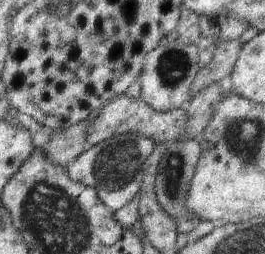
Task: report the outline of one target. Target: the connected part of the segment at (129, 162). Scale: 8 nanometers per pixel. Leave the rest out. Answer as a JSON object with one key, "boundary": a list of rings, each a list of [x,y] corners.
{"boundary":[[[126,132],[113,135],[102,143],[86,148],[84,153],[67,169],[68,175],[75,181],[96,190],[108,209],[117,209],[130,203],[141,190],[145,163],[155,149],[155,143],[138,132]]]}

